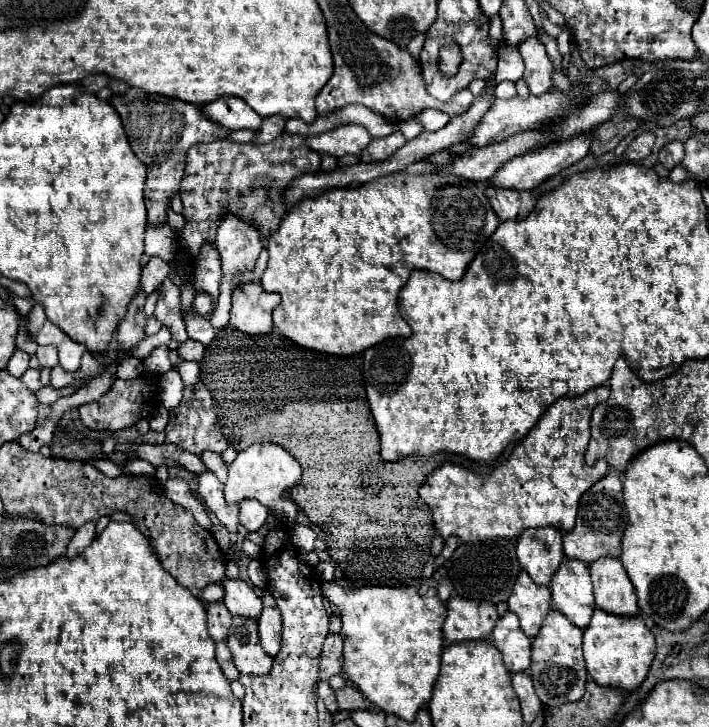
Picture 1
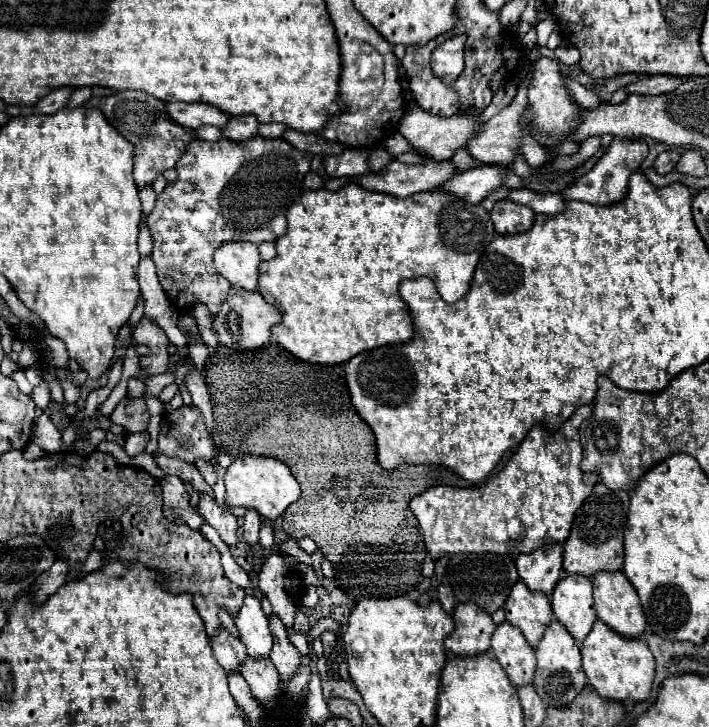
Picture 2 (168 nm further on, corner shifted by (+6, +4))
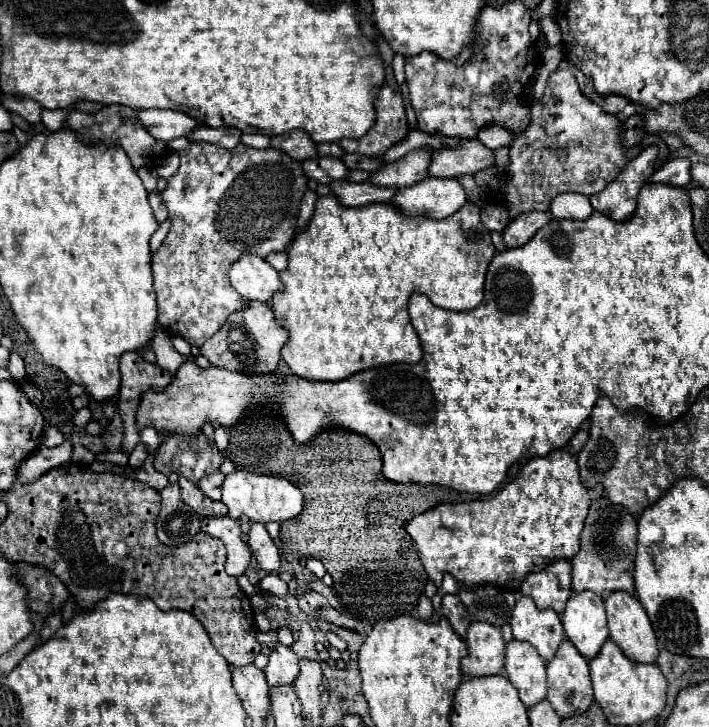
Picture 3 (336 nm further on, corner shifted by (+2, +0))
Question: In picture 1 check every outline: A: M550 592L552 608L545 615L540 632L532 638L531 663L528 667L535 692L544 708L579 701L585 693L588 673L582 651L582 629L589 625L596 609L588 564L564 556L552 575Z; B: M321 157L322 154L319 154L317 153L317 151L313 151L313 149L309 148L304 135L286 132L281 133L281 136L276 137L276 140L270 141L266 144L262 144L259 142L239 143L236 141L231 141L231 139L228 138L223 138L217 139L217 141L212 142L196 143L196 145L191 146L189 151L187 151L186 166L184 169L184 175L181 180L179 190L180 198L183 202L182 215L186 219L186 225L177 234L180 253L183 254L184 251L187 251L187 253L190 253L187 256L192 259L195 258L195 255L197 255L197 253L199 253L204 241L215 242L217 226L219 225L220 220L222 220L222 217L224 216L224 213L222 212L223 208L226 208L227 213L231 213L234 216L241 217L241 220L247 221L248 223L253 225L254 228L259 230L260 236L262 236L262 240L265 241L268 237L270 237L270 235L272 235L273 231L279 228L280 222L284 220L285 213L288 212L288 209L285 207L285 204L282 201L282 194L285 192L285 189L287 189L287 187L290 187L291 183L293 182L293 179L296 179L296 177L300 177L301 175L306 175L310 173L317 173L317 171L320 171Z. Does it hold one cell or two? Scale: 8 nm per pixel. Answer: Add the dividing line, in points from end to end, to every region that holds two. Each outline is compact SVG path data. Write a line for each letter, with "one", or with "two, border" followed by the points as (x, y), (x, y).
A: two, border (552, 608), (554, 607), (562, 612), (581, 629)
B: one

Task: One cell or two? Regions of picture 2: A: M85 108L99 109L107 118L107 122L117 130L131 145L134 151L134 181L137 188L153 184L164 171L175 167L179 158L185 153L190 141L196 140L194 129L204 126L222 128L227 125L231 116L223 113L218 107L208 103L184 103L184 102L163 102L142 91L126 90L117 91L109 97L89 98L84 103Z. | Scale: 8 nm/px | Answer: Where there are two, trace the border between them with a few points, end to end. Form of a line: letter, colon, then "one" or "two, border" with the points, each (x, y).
A: two, border (166, 102), (166, 114), (176, 124), (193, 130)

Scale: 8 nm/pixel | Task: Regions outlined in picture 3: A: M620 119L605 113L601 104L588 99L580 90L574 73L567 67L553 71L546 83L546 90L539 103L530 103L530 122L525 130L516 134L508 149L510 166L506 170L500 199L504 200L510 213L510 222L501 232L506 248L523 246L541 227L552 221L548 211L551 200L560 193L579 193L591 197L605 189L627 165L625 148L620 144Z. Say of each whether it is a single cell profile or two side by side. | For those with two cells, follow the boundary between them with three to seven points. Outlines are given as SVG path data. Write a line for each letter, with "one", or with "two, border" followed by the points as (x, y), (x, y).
A: two, border (547, 211), (532, 210), (521, 212), (510, 220)

